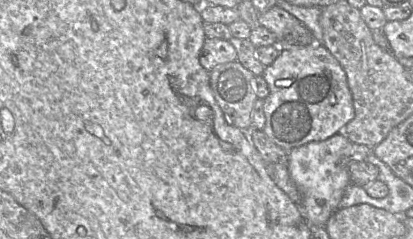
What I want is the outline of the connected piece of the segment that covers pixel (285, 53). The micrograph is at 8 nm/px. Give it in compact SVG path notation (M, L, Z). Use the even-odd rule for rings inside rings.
M321 44L281 46L278 57L265 67L262 76L269 87L269 95L263 100L266 119L263 132L273 143L286 151L343 133L344 127L354 118L354 104L346 73L336 58Z

